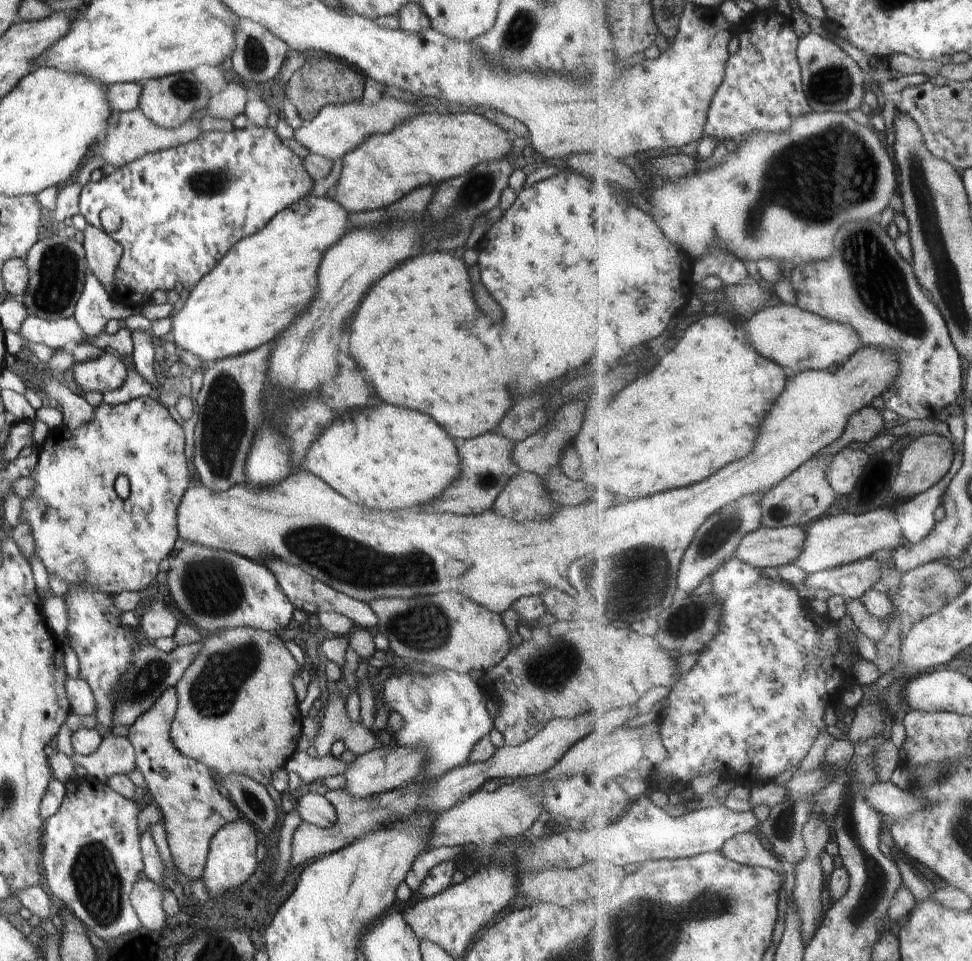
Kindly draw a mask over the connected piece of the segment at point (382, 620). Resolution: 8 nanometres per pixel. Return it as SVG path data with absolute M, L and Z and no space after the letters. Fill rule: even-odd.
M457 592L415 599L376 599L369 605L379 618L374 632L388 638L390 657L417 670L442 668L465 675L470 670L485 672L500 664L512 649L501 615Z

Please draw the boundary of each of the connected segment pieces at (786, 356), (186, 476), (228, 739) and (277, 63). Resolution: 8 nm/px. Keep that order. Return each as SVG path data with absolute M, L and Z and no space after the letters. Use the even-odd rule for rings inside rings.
M784 302L778 306L767 306L750 316L747 331L749 341L758 352L794 375L807 370L827 371L832 364L845 365L865 346L860 333L852 325Z
M140 397L127 403L112 406L102 402L95 407L94 420L92 422L86 423L75 431L71 431L64 426L56 430L49 430L45 441L38 446L38 449L37 465L34 466L34 470L30 474L35 487L30 498L22 499L20 521L26 521L31 528L35 550L46 570L68 585L74 583L88 585L112 596L119 594L123 590L140 592L140 590L148 588L152 584L152 580L156 578L160 562L175 552L174 542L179 537L179 532L177 531L177 508L182 495L190 486L190 472L184 455L184 430L170 417L168 409L150 397ZM120 474L127 476L131 484L131 493L125 500L119 498L116 495L116 491L114 491L114 481Z
M252 627L226 629L204 637L202 650L174 687L177 692L178 710L171 724L170 738L172 739L172 744L184 756L201 762L212 772L218 772L218 775L221 777L231 774L244 775L270 788L272 775L278 771L279 768L282 768L284 763L296 752L298 740L300 740L300 736L302 735L302 715L298 708L299 702L298 699L296 699L292 680L294 680L297 675L300 676L304 667L300 666L294 660L294 657L292 657L290 651L286 649L284 643L285 642L277 634L262 629L253 629Z
M239 18L239 26L235 30L235 43L235 51L229 58L233 69L245 80L244 84L248 80L248 82L256 82L258 87L261 87L263 82L272 80L280 72L280 67L286 59L286 52L289 50L288 44L283 40L276 38L267 28L250 19Z

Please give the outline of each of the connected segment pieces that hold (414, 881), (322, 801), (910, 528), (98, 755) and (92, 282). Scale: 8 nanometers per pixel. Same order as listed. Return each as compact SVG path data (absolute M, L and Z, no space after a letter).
M442 846L437 849L430 849L420 853L412 861L411 869L406 873L406 881L415 894L423 881L434 866L444 861L454 861L456 854L463 849L463 846Z
M305 790L297 794L297 799L302 821L323 829L329 829L336 824L337 812L327 795Z
M946 477L928 492L904 501L899 506L899 521L903 526L907 542L920 544L934 532L939 523L936 520L936 510L943 505L943 497L951 481L950 477Z
M108 734L104 736L98 750L90 756L83 757L74 753L70 757L74 765L82 766L88 775L104 783L112 775L126 775L136 768L135 750L127 737Z
M87 268L85 274L85 283L82 294L75 306L73 317L76 319L78 326L87 337L97 337L105 332L106 323L109 320L116 319L117 321L125 321L128 317L141 315L142 307L120 307L114 303L111 296L106 292L106 289L97 281L93 272Z

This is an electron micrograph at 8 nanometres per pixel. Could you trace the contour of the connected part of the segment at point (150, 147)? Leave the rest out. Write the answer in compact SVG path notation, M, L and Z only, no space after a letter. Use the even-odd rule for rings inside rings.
M140 108L130 112L115 114L112 120L112 122L117 124L114 134L112 134L112 136L106 135L102 142L97 142L93 146L87 160L93 160L95 156L102 156L102 160L104 160L105 164L112 164L112 166L117 166L118 168L139 159L145 154L174 148L175 146L193 141L201 134L201 116L201 114L192 116L187 123L184 123L177 129L165 129L156 126L151 120L148 120Z

